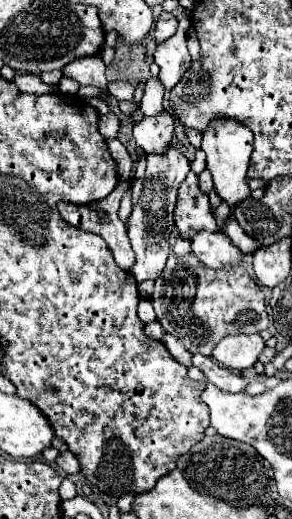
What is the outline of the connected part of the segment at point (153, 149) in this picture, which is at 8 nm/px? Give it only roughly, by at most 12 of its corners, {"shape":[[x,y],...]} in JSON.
{"shape":[[168,112],[134,126],[146,154],[166,156],[174,132]]}

